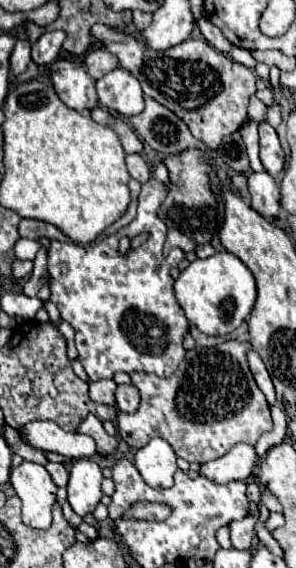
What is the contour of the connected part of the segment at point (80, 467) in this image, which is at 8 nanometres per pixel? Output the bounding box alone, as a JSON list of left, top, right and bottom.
[68,460,102,516]

